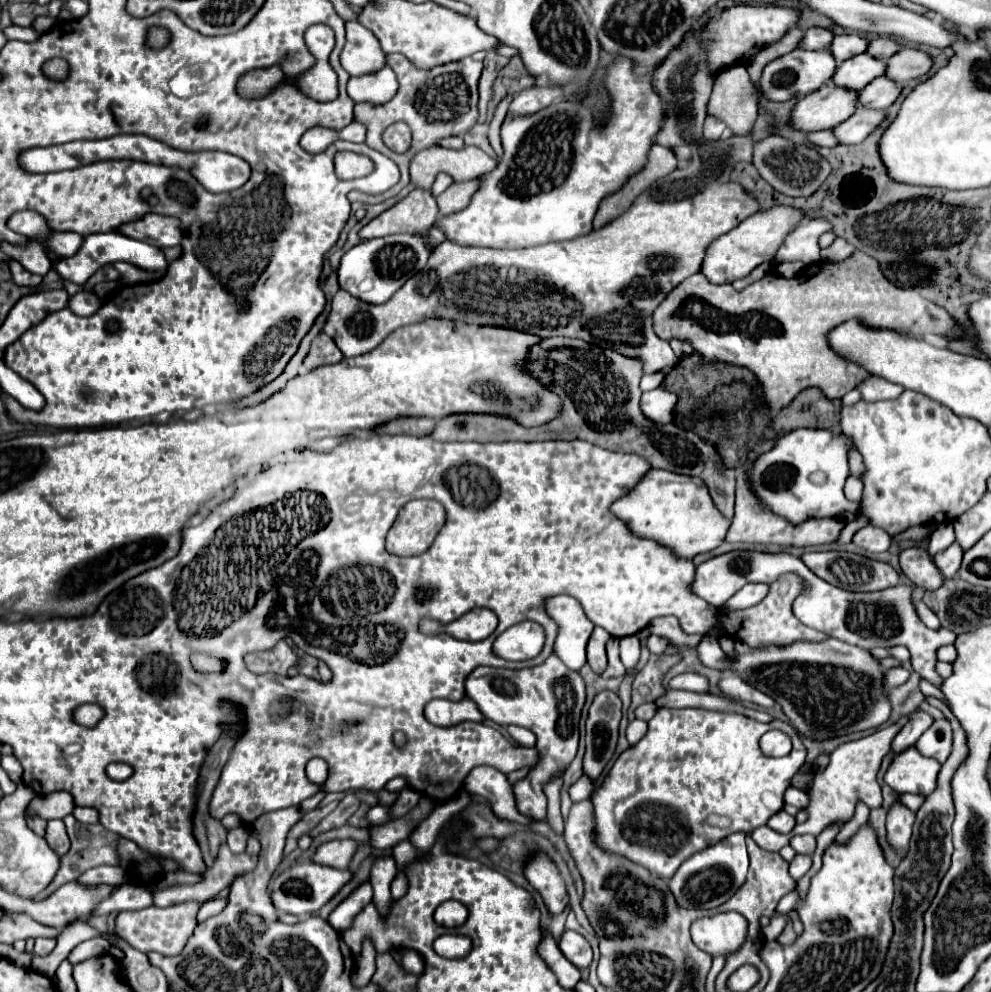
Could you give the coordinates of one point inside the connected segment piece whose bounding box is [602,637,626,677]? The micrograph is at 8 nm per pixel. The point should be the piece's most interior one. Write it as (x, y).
(615, 668)

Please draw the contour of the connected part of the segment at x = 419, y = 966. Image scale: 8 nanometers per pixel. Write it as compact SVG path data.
M406 949L401 956L401 968L405 972L412 971L412 974L421 974L424 970L423 957L412 949Z

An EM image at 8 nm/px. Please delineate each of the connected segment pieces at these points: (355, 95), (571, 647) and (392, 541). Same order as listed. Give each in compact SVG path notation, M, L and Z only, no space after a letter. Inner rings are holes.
M384 65L376 73L360 75L360 77L350 77L347 83L347 92L356 103L360 101L372 101L372 103L382 103L388 101L392 95L396 95L398 81L394 71Z
M568 595L546 599L544 609L558 625L554 655L568 669L578 671L586 663L586 643L590 639L594 623L586 617L580 603Z
M418 499L406 503L386 537L386 549L400 557L424 553L446 521L438 501Z

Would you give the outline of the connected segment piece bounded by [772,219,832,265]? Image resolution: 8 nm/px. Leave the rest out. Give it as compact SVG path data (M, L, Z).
M812 219L808 223L798 225L780 245L776 251L772 263L784 263L784 261L804 261L806 265L820 261L820 247L818 237L826 231L830 231L832 225L826 219Z

